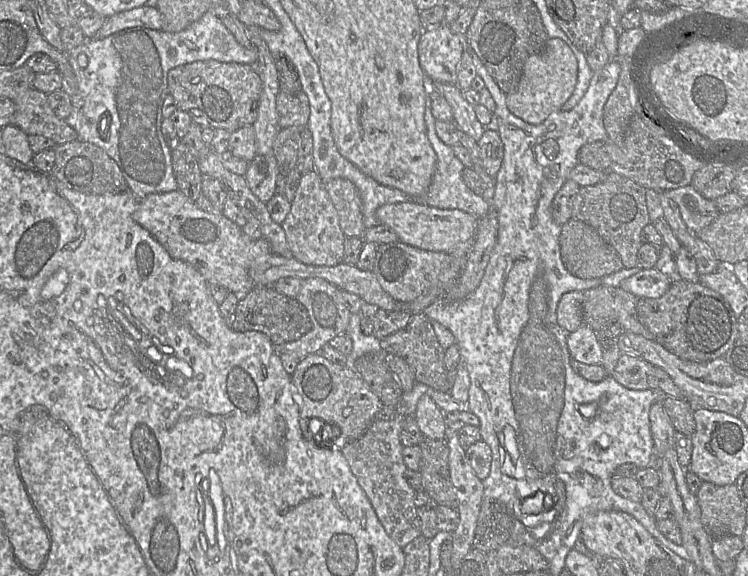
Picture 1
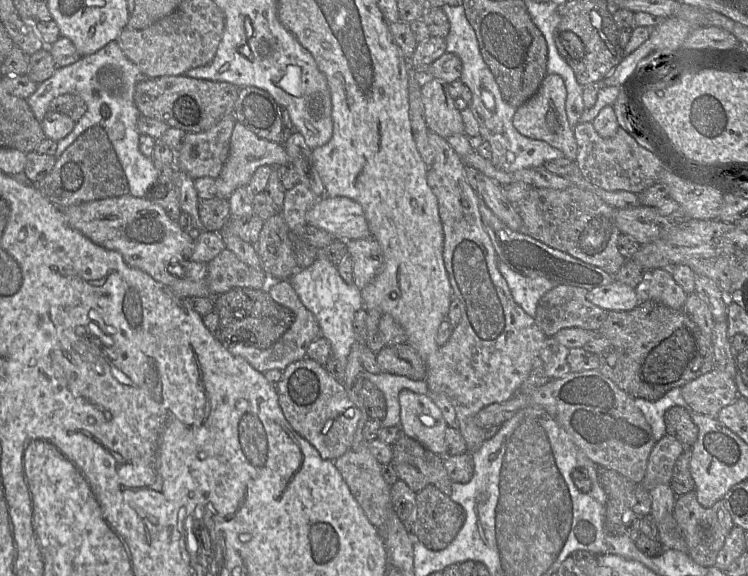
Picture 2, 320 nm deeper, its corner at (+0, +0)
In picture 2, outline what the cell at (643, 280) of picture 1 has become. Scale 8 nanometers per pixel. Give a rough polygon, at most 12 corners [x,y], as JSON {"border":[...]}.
{"border":[[616,280],[586,297],[606,311],[640,304],[635,288]]}

